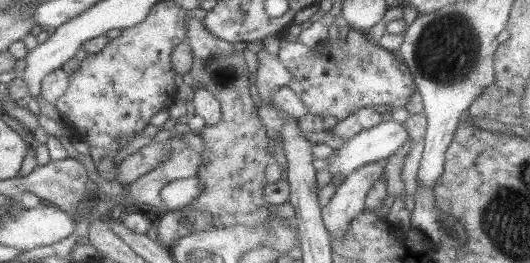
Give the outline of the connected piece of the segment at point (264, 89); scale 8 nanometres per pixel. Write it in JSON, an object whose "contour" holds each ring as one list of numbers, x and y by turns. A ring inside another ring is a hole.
{"contour":[[264,47,257,52,257,68,250,77,257,101,270,104,270,96,288,84,290,74,276,56,267,53]]}

